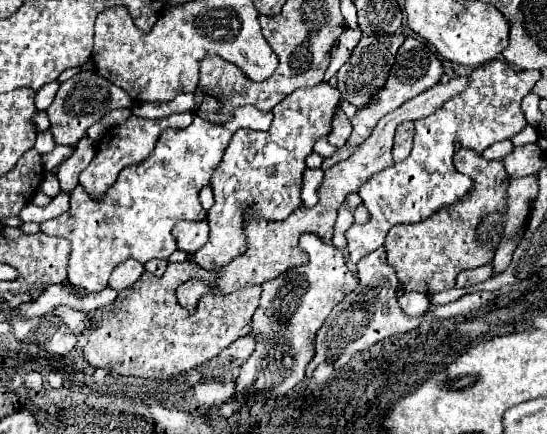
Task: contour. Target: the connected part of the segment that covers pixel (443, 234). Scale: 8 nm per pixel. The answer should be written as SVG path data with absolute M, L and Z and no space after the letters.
M460 148L456 152L454 166L474 180L470 198L466 202L458 202L458 206L452 206L450 210L440 210L426 222L394 226L386 236L384 250L388 254L388 264L392 264L392 268L396 270L400 286L406 292L416 290L424 294L436 294L450 290L454 288L458 272L466 268L478 268L494 258L492 248L482 248L476 242L476 226L480 218L484 218L484 214L504 208L510 176L500 160L486 160L466 148Z

